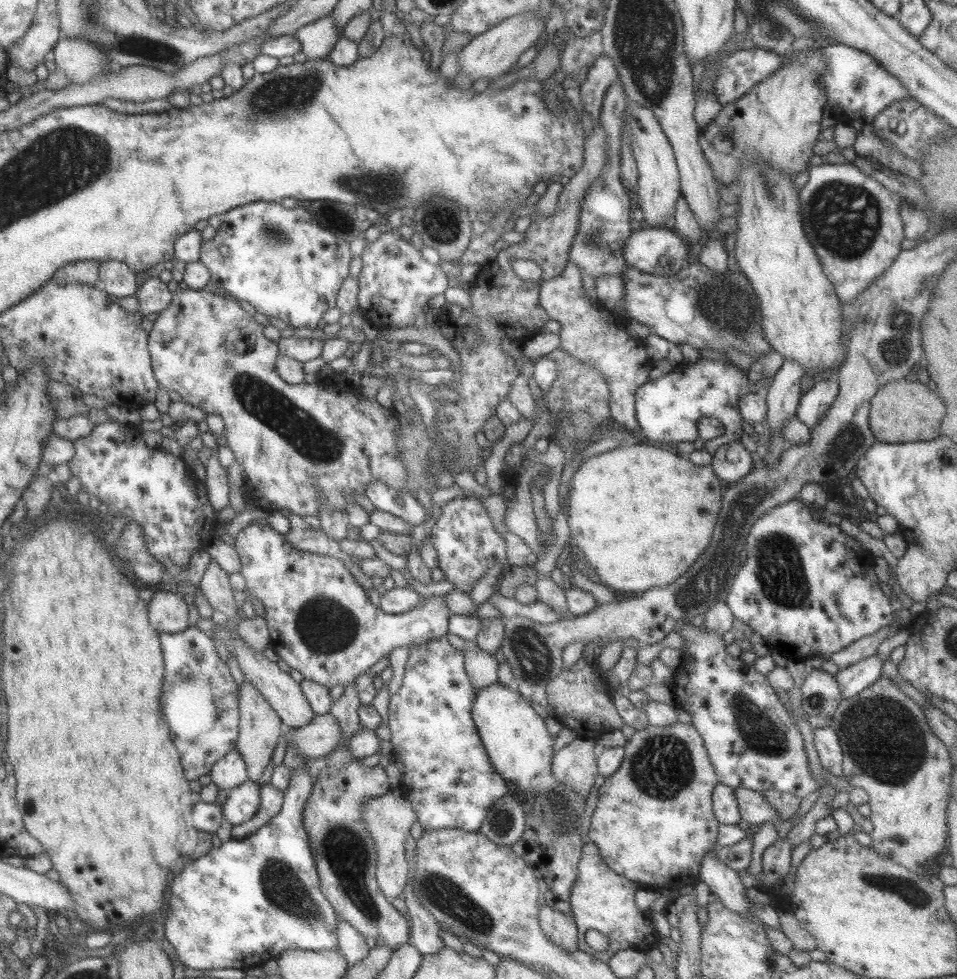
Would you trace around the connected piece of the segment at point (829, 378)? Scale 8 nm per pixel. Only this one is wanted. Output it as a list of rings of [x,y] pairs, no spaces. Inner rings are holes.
[[[827,372],[823,380],[815,382],[807,392],[800,396],[796,417],[805,426],[813,428],[825,416],[837,393],[837,376],[833,372]]]

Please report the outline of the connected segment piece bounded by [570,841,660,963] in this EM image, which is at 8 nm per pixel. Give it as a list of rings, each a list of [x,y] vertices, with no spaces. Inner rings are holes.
[[[589,841],[583,844],[576,864],[576,878],[571,889],[571,915],[574,917],[577,931],[578,949],[607,963],[612,954],[618,950],[631,949],[647,953],[656,946],[660,935],[651,927],[649,911],[642,911],[637,896],[641,886],[613,872],[600,857],[598,848]],[[588,929],[597,930],[607,938],[605,951],[591,949],[583,940]]]

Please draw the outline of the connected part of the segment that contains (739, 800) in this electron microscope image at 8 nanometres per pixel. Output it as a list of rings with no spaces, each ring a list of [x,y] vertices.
[[[743,787],[733,789],[740,817],[748,824],[761,826],[766,822],[777,823],[775,812],[759,791]]]

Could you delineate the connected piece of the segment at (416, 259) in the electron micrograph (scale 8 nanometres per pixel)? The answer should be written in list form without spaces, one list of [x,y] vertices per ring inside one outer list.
[[[397,228],[392,230],[383,230],[383,233],[373,242],[369,242],[364,246],[360,254],[362,267],[360,273],[356,277],[358,291],[356,296],[358,310],[366,318],[366,320],[375,328],[386,328],[390,326],[414,326],[418,324],[419,316],[424,314],[428,308],[428,300],[435,295],[443,295],[444,290],[448,287],[449,279],[456,283],[470,281],[477,276],[480,264],[466,264],[461,268],[457,267],[457,273],[452,271],[451,276],[447,276],[439,264],[431,264],[423,257],[419,250],[416,250],[409,240],[405,240],[399,235]]]

